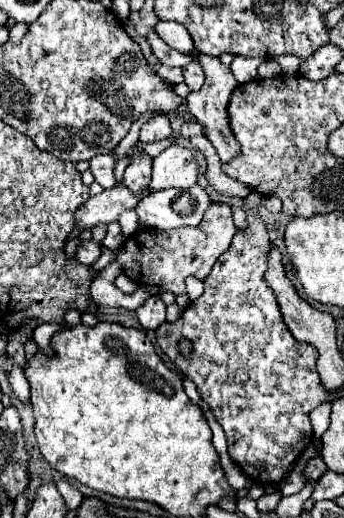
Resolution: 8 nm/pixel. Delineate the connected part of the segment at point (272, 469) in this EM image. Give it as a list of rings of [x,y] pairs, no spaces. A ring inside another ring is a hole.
[[[256,191],[246,197],[248,229],[238,231],[228,251],[224,251],[224,255],[216,261],[212,273],[204,279],[202,297],[192,301],[174,323],[162,323],[156,329],[156,337],[158,345],[172,359],[172,363],[196,383],[200,397],[210,405],[212,413],[220,421],[228,437],[228,453],[232,461],[238,463],[252,483],[268,485],[284,479],[292,469],[292,463],[312,443],[310,411],[326,403],[328,395],[322,389],[316,371],[318,351],[314,351],[308,343],[298,343],[290,335],[290,329],[282,321],[274,291],[270,291],[270,287],[262,281],[268,263],[270,239],[264,221],[256,217],[260,201],[262,195],[256,195]],[[180,339],[188,339],[192,343],[192,355],[180,355]]]

